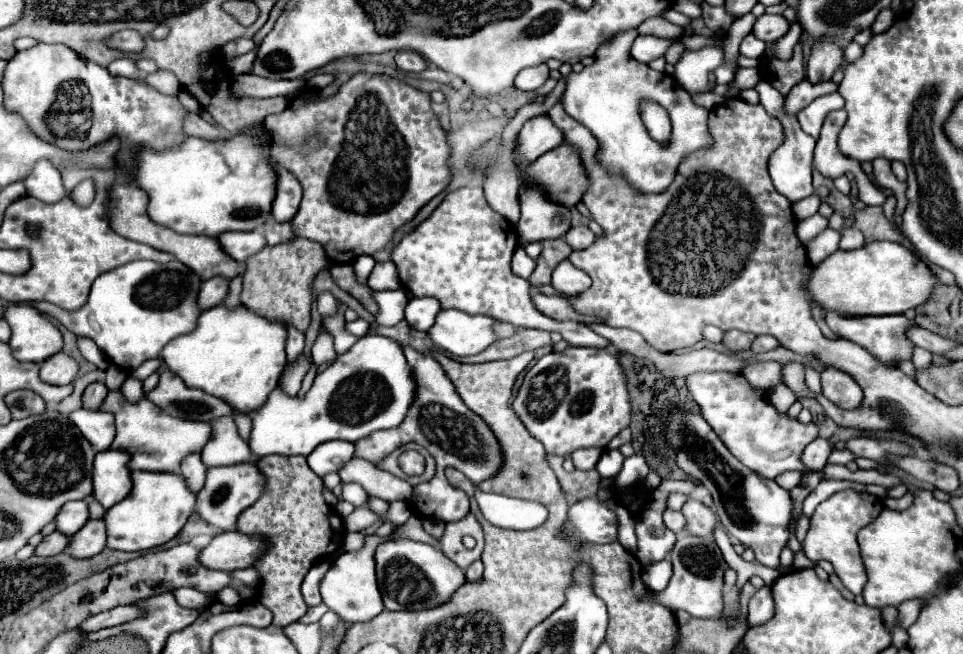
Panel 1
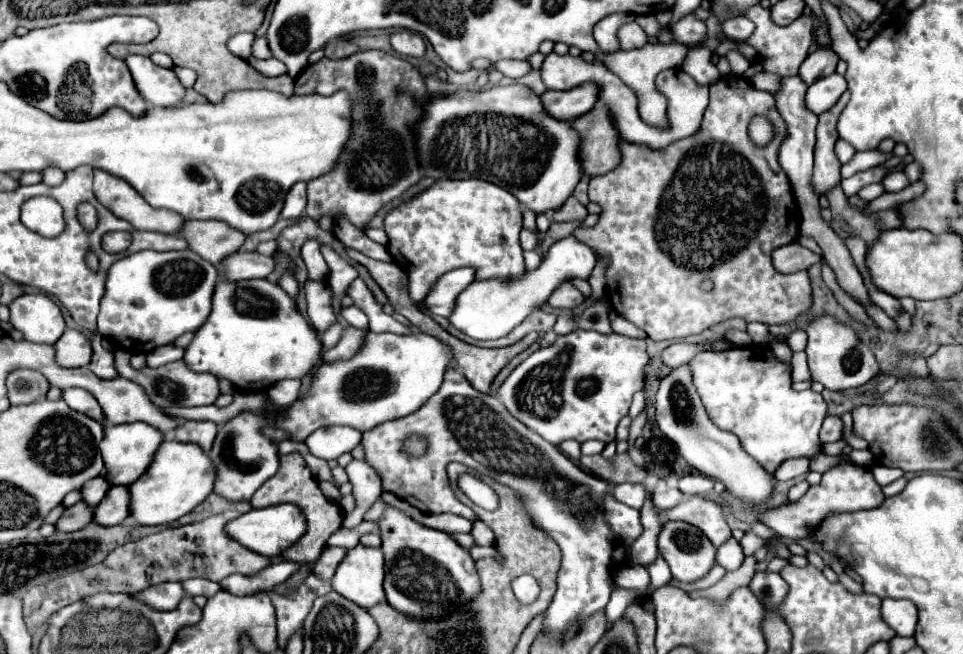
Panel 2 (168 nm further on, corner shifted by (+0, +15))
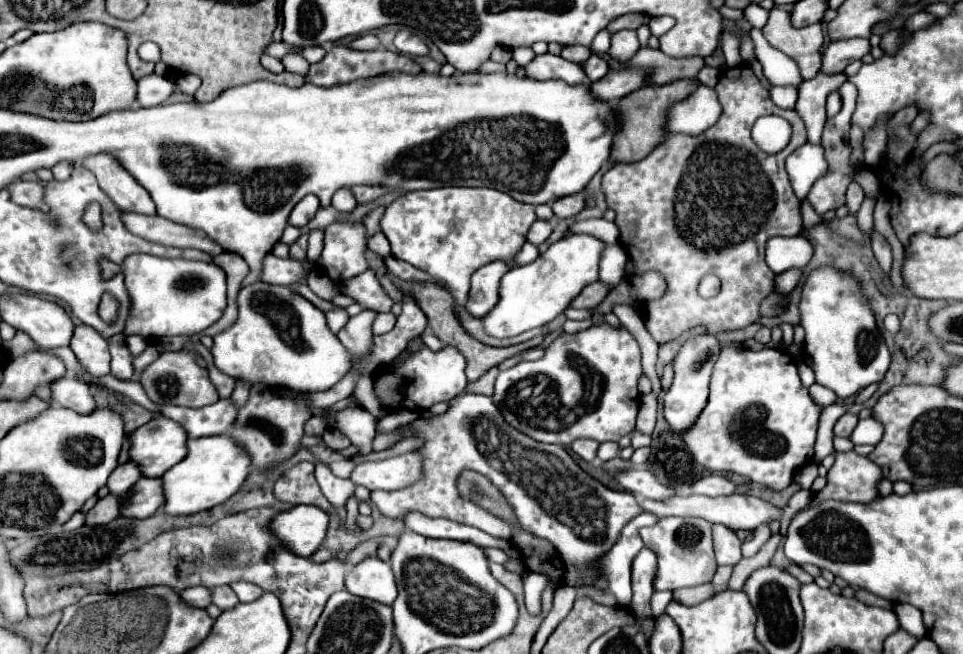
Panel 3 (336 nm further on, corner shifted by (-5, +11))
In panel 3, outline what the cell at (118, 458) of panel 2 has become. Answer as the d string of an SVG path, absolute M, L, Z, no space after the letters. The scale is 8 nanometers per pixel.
M161 415L131 435L131 461L141 467L145 477L161 477L185 457L187 439L181 425Z

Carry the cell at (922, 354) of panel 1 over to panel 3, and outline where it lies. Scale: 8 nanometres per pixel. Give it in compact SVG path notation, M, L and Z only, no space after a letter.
M875 233L873 239L871 239L871 249L873 249L873 255L875 255L875 259L879 261L881 269L883 269L885 273L889 273L889 271L891 271L891 247L889 247L889 243L885 241L885 237L879 235L879 233Z

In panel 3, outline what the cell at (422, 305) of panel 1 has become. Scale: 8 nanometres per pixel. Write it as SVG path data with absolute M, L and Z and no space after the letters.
M495 261L485 267L481 267L471 277L471 293L465 309L475 315L483 317L485 309L489 309L493 303L497 303L499 297L499 281L509 271L509 265L505 261Z

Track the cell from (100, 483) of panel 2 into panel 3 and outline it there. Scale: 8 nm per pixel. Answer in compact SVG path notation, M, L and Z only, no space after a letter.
M133 461L123 463L123 465L119 465L119 467L111 473L111 477L109 477L109 481L107 481L109 493L123 497L123 495L127 495L127 491L137 483L137 479L141 479L141 477L143 477L143 475L141 475L141 469L139 469L137 463L133 463Z

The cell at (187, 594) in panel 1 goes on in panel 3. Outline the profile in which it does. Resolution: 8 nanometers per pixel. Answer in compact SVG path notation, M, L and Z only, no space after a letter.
M223 585L223 587L215 587L213 589L213 603L221 611L229 611L239 603L239 599L237 599L237 595L233 593L233 589L229 585Z

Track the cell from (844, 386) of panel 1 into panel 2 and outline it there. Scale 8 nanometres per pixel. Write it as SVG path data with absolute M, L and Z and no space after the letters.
M824 315L820 319L814 319L808 325L806 333L808 333L806 355L808 355L808 367L812 373L812 379L822 383L826 389L838 391L848 387L860 387L872 377L876 377L876 373L880 373L880 367L872 351L858 341L856 333L850 327L836 323L832 317Z

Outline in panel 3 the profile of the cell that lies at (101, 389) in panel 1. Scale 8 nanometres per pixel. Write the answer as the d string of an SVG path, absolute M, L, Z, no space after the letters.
M113 335L107 339L109 353L111 353L111 375L119 379L131 379L133 377L133 355L129 353L129 347L125 345L123 335Z

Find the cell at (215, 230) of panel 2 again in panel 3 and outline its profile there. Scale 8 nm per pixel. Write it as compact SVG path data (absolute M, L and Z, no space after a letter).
M123 211L121 221L133 235L139 235L147 241L153 241L165 247L193 247L209 253L211 257L223 253L223 249L217 243L213 243L205 233L167 221L159 215L139 215L139 213Z

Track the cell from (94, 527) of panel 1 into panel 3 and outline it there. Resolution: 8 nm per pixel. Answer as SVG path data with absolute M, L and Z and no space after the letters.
M143 477L137 481L127 497L123 497L123 517L151 517L165 505L165 493L161 493L161 479Z

